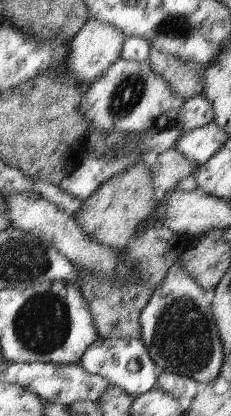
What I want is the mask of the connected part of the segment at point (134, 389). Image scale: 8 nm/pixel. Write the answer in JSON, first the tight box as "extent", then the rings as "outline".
{"extent":[80,337,158,399],"outline":[[[138,337],[99,338],[88,348],[80,364],[87,373],[104,377],[111,384],[124,389],[134,399],[151,391],[158,381],[156,365]]]}

